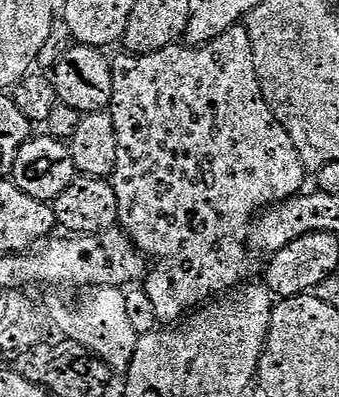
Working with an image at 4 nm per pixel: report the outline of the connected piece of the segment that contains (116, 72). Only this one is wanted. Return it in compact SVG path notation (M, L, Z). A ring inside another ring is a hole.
M246 27L230 28L221 38L203 45L202 48L192 48L178 42L167 48L159 49L157 52L125 60L127 61L116 62L115 60L111 64L112 98L109 107L117 140L113 191L119 206L118 223L126 236L131 239L132 244L143 253L148 261L153 262L145 277L145 285L147 284L145 293L158 323L163 326L175 326L188 314L206 305L212 298L222 297L238 289L244 283L242 280L251 272L251 256L247 253L247 244L249 248L249 237L252 235L257 217L268 208L274 208L286 200L296 199L304 191L305 169L289 134L283 129L283 125L280 124L271 107L267 105L266 98L263 97L263 87L259 81L257 66L253 58L253 42L249 38Z

